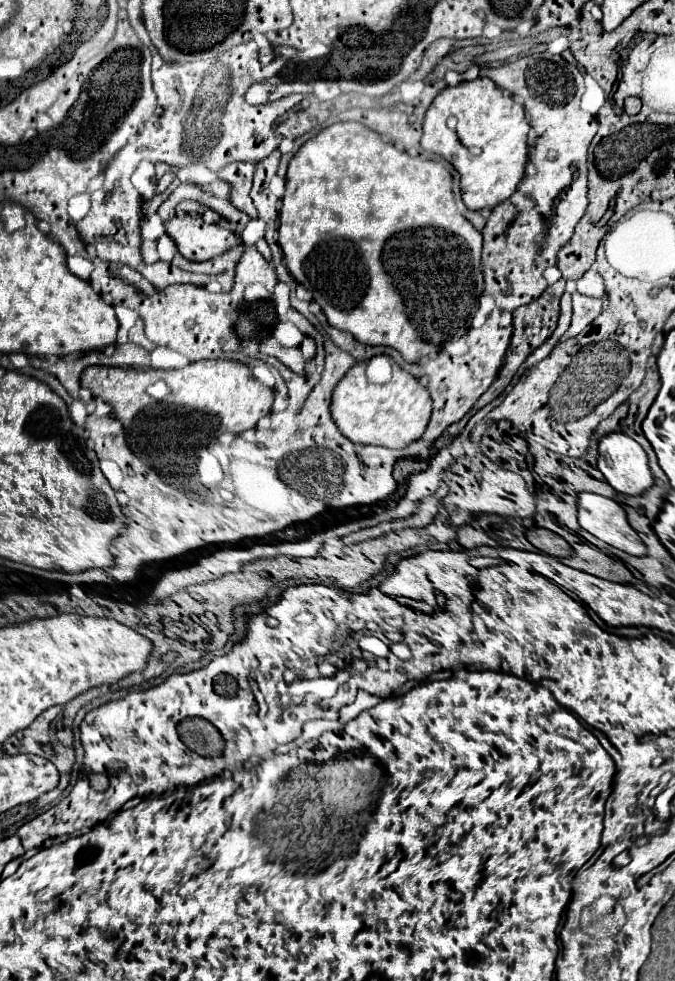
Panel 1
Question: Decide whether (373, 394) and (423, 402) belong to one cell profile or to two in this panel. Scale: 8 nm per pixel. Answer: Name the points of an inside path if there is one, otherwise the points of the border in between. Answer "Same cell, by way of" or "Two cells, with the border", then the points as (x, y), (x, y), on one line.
Same cell, by way of (421, 398)

